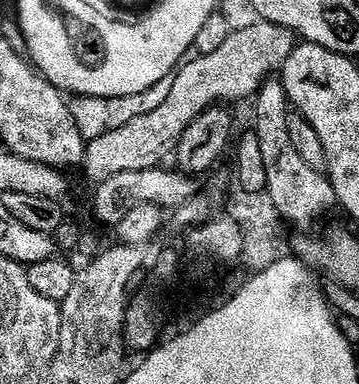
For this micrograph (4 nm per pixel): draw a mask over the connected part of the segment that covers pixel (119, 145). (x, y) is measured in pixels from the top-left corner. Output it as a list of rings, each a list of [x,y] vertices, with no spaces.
[[[260,22],[247,30],[230,31],[219,50],[206,56],[198,55],[197,60],[190,59],[176,69],[171,94],[167,94],[165,101],[156,110],[151,110],[151,114],[142,114],[127,122],[127,126],[119,126],[119,130],[111,130],[111,134],[103,134],[103,138],[88,141],[83,171],[93,182],[100,182],[127,170],[158,167],[168,161],[165,160],[168,156],[170,159],[191,122],[198,120],[207,109],[228,105],[228,100],[256,97],[261,85],[285,65],[294,47],[294,33],[278,24]]]

